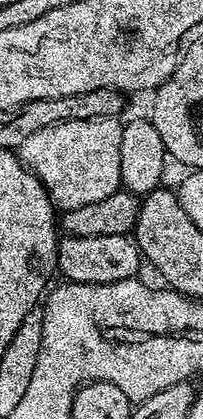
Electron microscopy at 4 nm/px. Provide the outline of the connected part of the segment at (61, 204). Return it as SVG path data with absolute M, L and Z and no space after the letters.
M117 117L72 119L56 123L52 127L43 127L41 131L28 135L28 139L24 139L24 143L18 145L16 152L22 164L40 179L40 183L48 191L55 210L65 211L85 207L87 203L100 203L100 199L108 199L108 195L117 193L123 188L120 175L122 127L123 122Z

